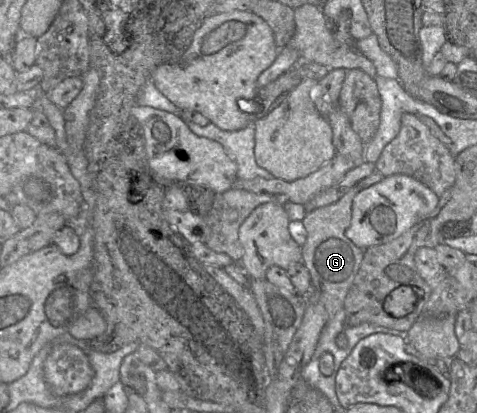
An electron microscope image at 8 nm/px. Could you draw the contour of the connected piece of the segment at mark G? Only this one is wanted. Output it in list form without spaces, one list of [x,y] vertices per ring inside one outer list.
[[[356,185],[337,202],[307,213],[302,220],[307,231],[307,239],[302,246],[302,262],[310,272],[312,288],[318,291],[328,318],[344,309],[346,295],[364,258],[364,250],[346,236],[352,219],[353,200],[359,192]]]

